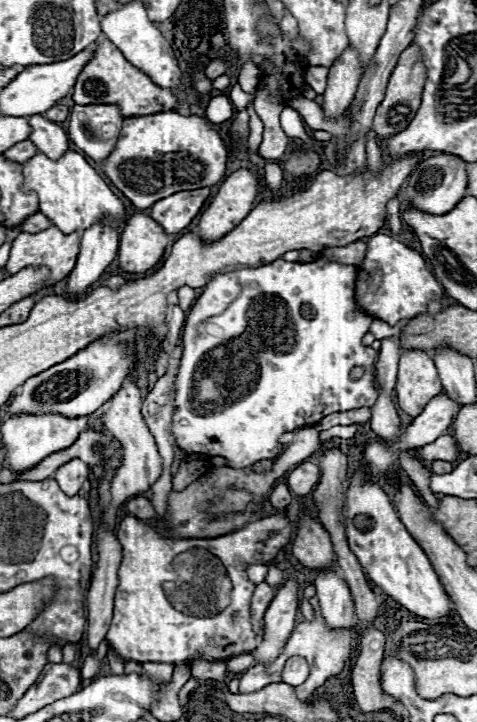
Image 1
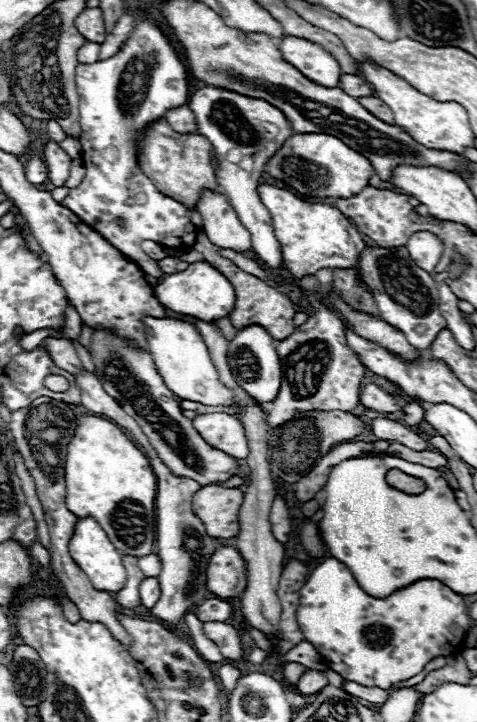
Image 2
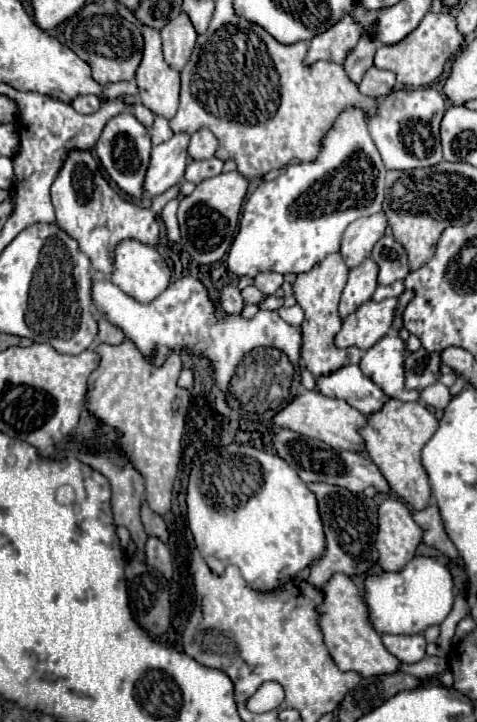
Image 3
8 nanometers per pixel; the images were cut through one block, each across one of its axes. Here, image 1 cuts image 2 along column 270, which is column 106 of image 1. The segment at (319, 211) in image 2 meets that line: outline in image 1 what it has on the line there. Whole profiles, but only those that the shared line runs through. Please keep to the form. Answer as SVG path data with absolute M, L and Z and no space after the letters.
M66 152L60 160L50 160L44 154L36 154L26 164L22 164L22 172L24 188L38 194L40 212L46 214L64 234L86 230L88 226L100 224L106 216L112 216L116 226L120 226L126 218L126 210L120 198L78 152Z

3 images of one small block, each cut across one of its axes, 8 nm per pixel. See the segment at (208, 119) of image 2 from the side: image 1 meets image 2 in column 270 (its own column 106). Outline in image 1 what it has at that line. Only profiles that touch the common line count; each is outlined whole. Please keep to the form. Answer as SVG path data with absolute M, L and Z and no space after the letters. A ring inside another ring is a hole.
M76 104L68 118L68 136L80 150L86 152L86 156L102 162L116 144L122 120L118 106ZM110 224L90 226L80 242L74 270L68 274L66 294L84 294L108 268L118 252L118 228Z

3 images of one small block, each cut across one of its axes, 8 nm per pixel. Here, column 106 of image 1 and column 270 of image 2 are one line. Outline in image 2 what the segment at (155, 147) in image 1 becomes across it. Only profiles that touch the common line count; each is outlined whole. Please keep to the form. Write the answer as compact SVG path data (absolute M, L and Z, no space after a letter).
M310 132L310 134L292 134L280 146L280 150L266 162L264 172L268 172L274 180L284 182L300 196L352 198L368 184L368 178L374 174L374 168L368 162L368 158L348 148L340 138L330 134Z

